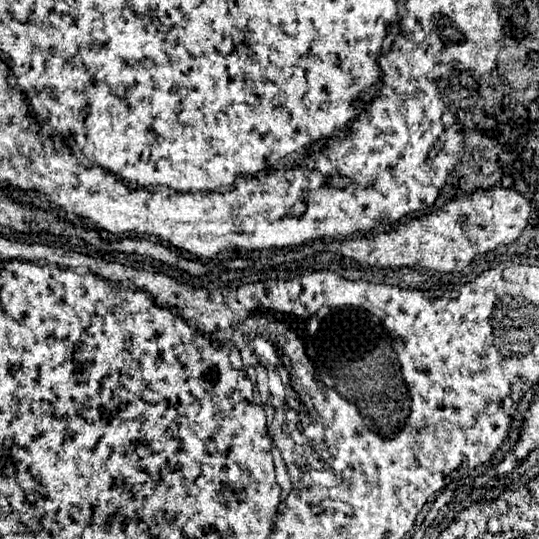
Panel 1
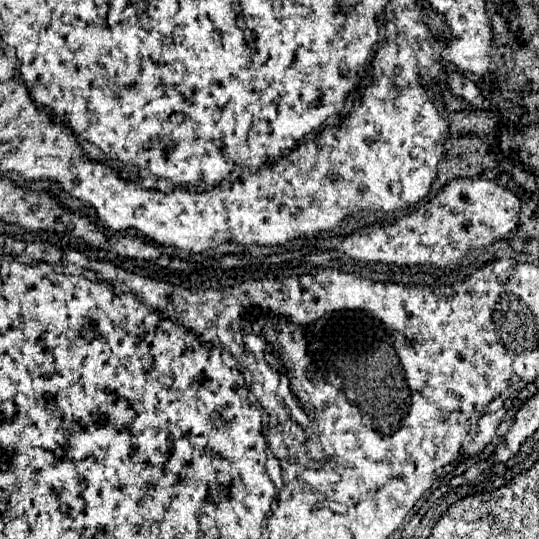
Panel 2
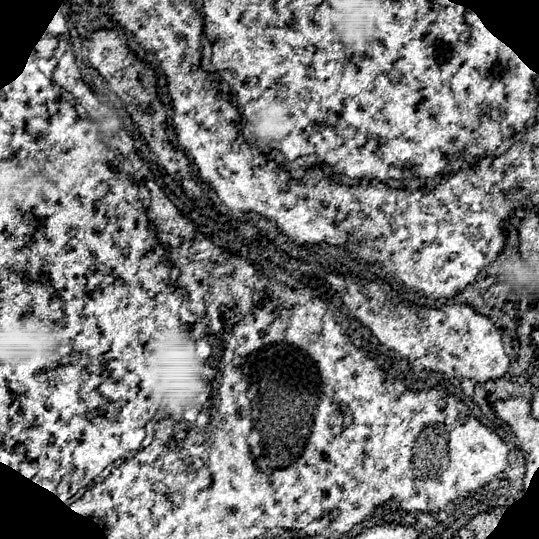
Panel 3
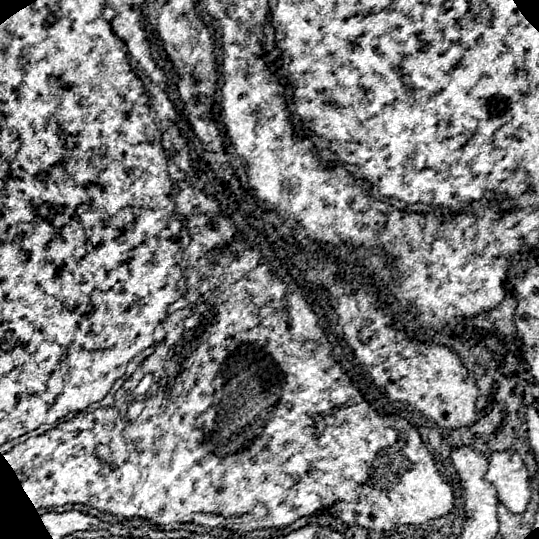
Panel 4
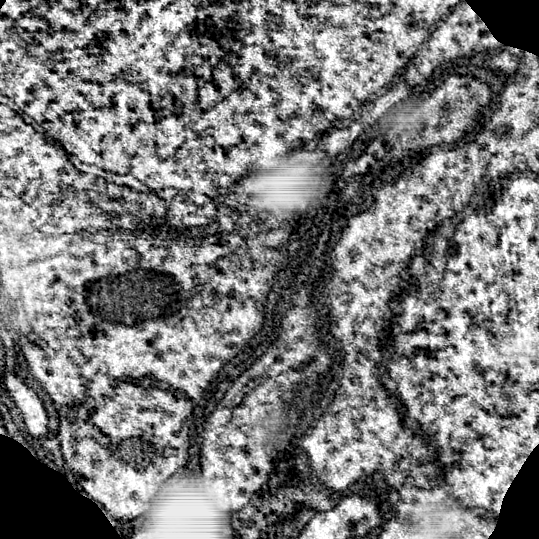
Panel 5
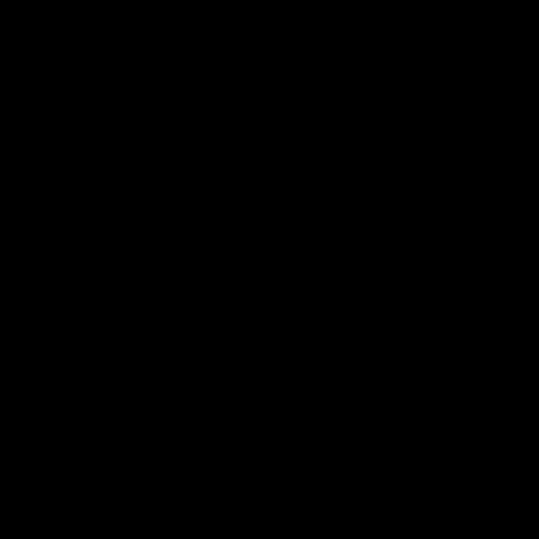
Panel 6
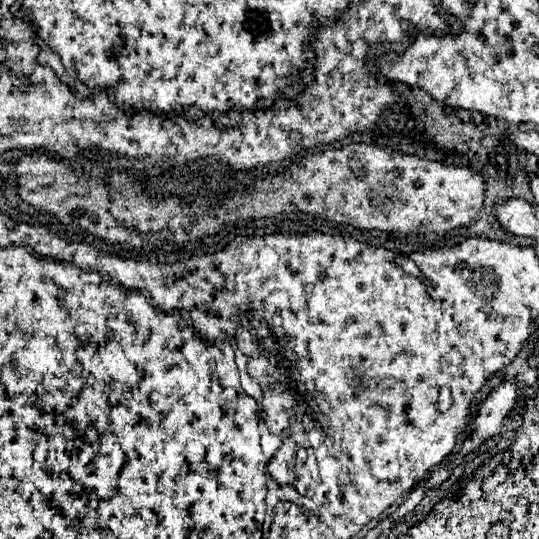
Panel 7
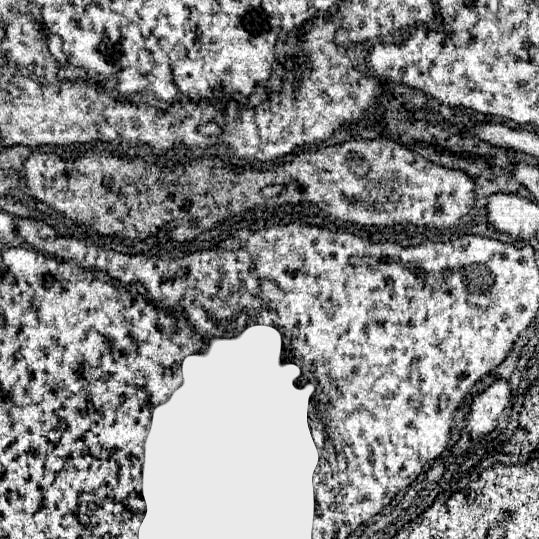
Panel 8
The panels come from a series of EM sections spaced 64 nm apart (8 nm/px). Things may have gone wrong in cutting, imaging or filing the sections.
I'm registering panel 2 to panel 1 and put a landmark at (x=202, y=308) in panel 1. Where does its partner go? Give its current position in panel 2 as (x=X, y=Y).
(x=193, y=312)

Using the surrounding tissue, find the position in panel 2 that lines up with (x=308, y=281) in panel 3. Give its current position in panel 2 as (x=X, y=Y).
(x=307, y=255)

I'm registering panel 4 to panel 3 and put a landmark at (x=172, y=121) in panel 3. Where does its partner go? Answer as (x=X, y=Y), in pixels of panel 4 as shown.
(x=215, y=100)

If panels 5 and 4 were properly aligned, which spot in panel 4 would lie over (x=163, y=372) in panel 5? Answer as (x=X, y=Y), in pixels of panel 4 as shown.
(x=324, y=405)

